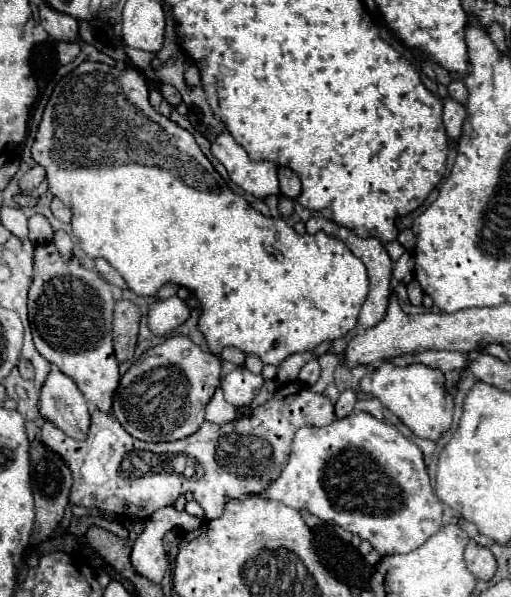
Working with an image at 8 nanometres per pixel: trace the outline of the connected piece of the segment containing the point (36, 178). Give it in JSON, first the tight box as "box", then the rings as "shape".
{"box":[19,164,45,192],"shape":[[[37,164],[37,166],[33,166],[31,170],[27,170],[27,172],[19,178],[19,188],[25,190],[25,192],[29,192],[29,190],[37,188],[37,186],[43,182],[43,178],[45,178],[45,170]]]}

